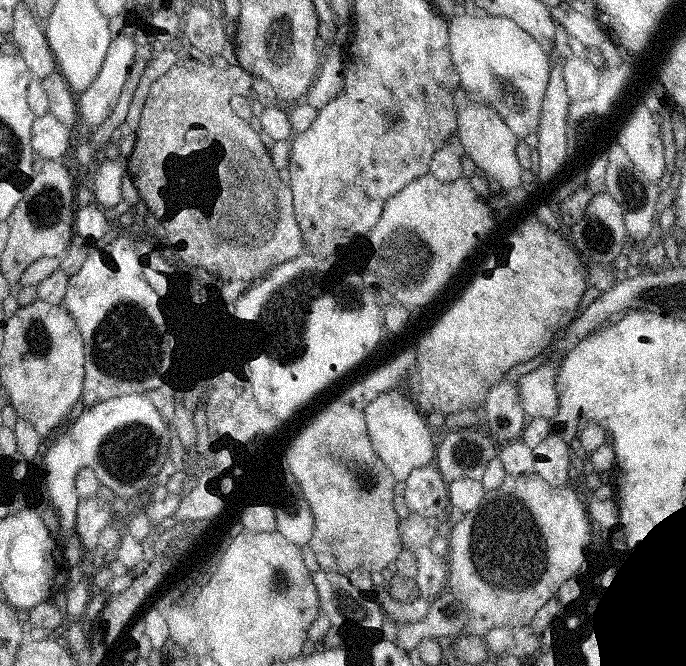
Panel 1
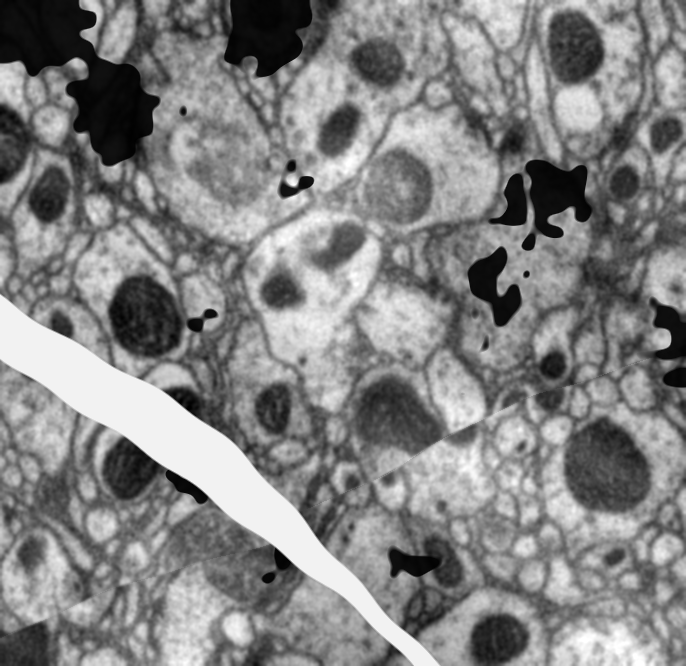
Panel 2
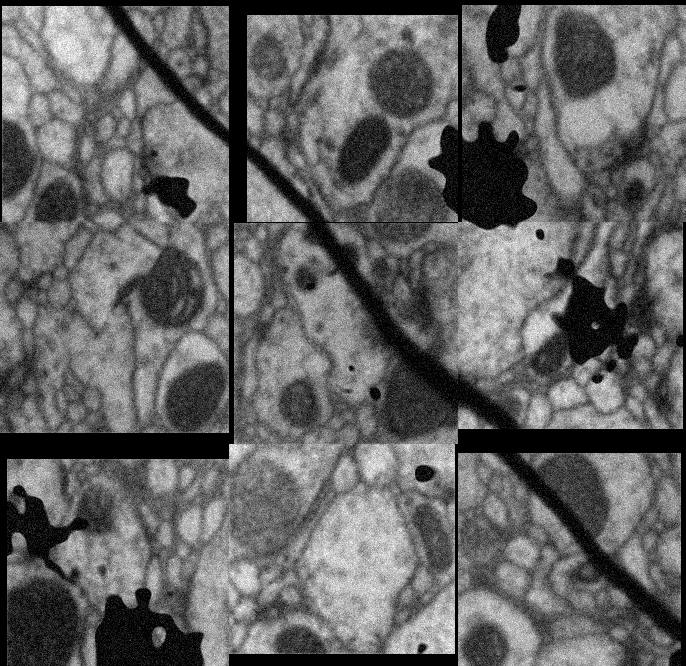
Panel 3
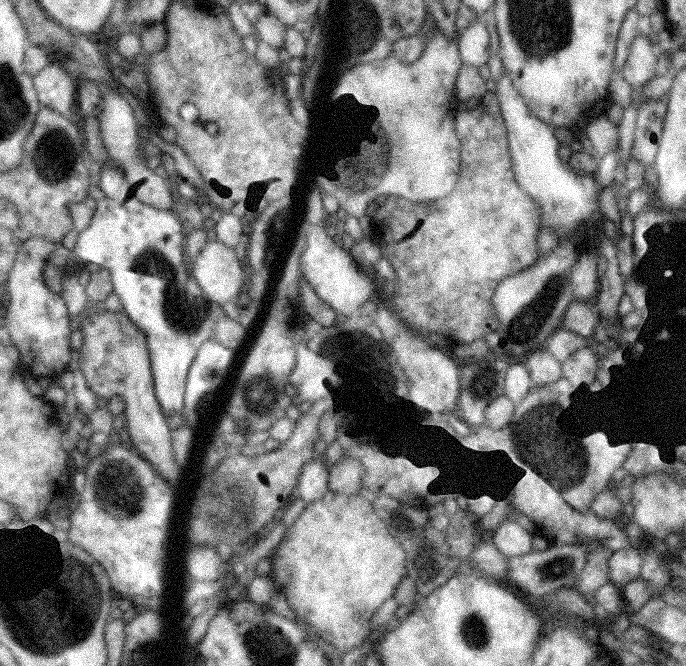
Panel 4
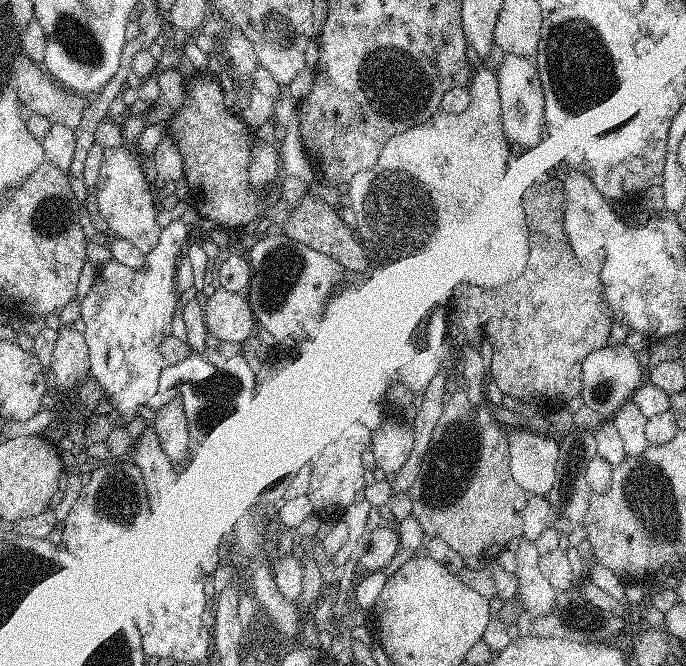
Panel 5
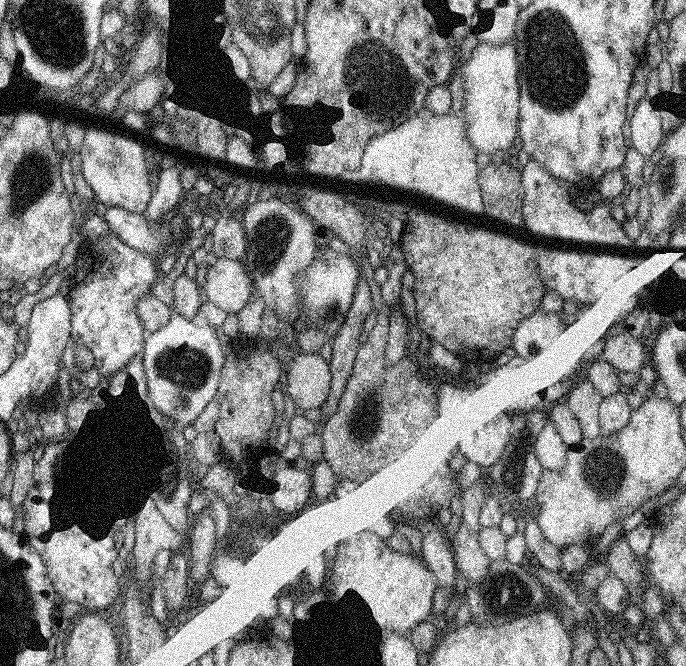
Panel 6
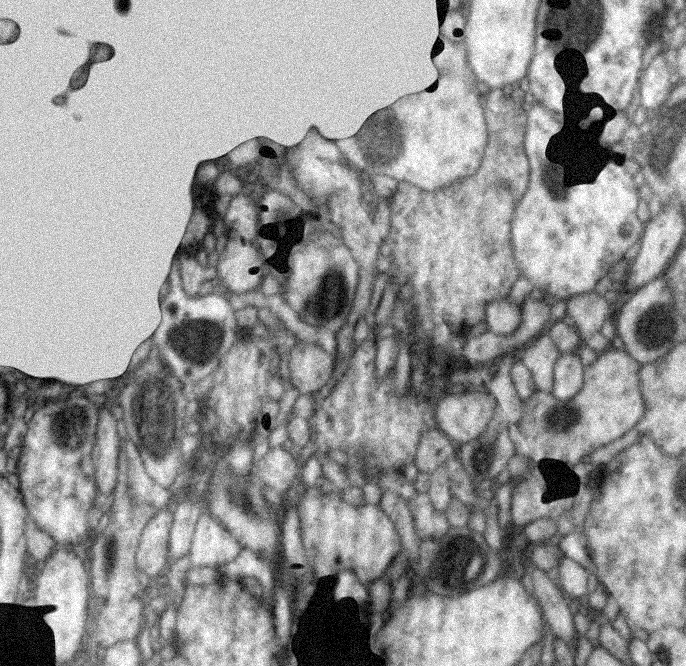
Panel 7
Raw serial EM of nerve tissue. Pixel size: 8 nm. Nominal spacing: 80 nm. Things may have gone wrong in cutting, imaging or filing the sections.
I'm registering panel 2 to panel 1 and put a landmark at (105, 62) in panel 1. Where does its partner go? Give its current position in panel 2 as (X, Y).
(100, 45)

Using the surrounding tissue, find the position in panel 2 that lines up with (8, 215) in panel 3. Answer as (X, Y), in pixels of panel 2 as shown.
(3, 198)

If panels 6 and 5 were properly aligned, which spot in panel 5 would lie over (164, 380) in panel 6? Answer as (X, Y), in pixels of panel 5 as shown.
(204, 401)

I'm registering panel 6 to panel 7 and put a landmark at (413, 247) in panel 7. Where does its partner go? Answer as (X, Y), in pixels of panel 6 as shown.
(430, 277)

